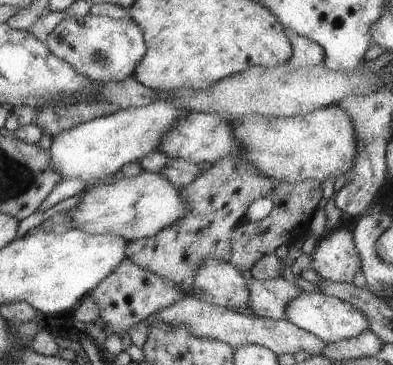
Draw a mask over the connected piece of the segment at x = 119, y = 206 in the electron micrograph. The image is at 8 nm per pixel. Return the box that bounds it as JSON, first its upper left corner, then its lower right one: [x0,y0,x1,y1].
[69,170,189,241]

